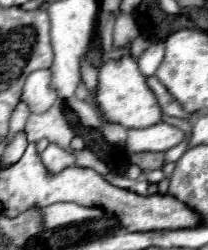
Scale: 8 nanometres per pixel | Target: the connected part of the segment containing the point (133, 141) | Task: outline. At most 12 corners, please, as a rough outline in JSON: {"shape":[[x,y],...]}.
{"shape":[[165,122],[129,130],[127,154],[165,152],[185,134]]}

